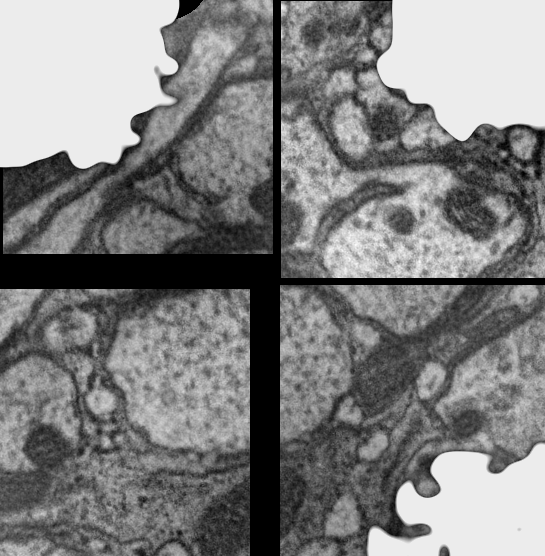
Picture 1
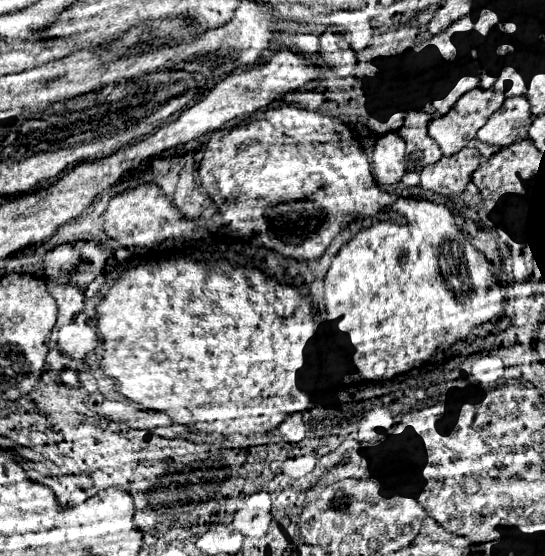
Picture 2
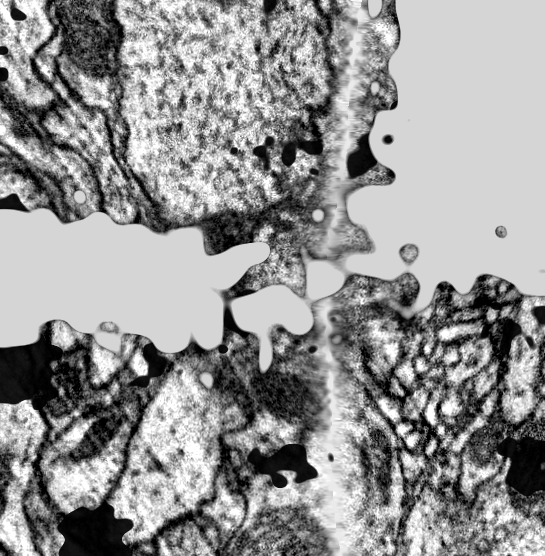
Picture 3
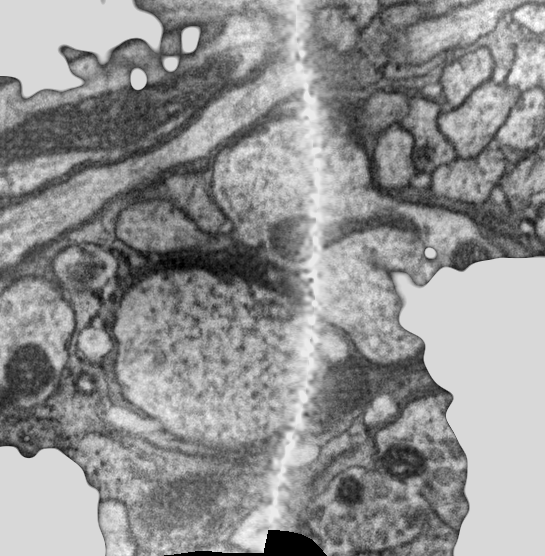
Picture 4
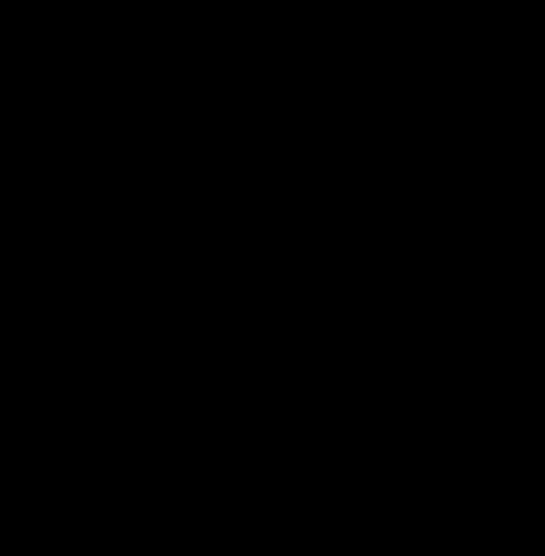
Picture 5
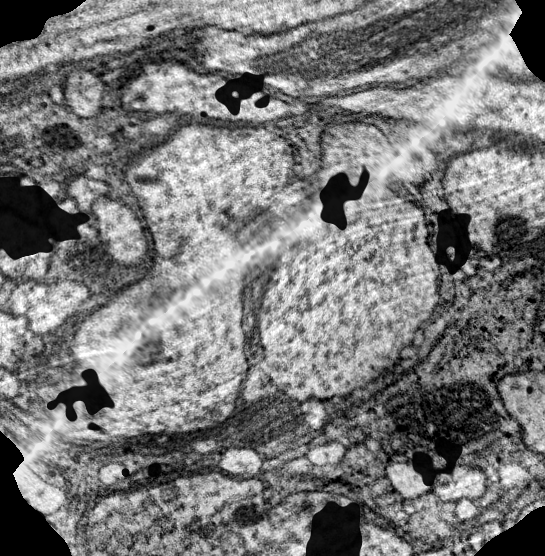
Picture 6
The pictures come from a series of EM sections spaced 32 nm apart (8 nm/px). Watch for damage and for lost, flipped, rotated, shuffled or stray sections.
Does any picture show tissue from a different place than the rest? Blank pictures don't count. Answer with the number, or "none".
3

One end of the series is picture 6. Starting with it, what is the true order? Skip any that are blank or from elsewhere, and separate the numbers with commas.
6, 1, 2, 4

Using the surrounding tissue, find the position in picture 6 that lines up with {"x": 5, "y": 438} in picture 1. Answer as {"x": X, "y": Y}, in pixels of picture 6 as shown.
{"x": 532, "y": 198}

